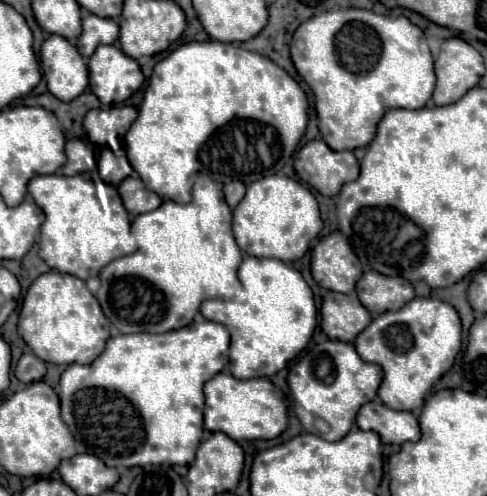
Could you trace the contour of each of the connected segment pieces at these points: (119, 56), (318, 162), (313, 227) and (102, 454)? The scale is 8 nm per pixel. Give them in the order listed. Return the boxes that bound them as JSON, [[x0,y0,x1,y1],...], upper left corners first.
[[89,45,143,105],[295,139,359,197],[233,175,323,261],[61,321,229,467]]

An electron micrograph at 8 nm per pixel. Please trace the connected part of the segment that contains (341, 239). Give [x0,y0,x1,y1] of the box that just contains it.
[311,231,361,293]

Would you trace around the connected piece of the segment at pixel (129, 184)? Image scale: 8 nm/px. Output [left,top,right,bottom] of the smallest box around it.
[117,177,163,215]

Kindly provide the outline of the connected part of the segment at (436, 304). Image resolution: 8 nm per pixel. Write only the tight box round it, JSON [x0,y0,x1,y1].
[355,297,461,411]

